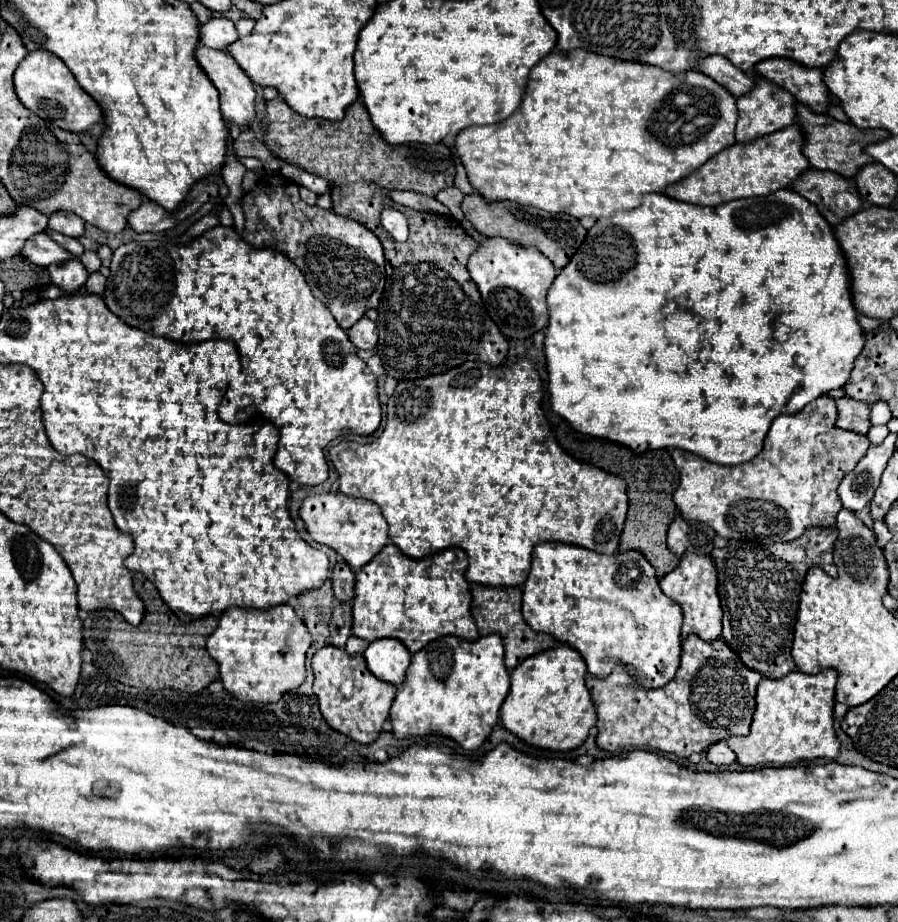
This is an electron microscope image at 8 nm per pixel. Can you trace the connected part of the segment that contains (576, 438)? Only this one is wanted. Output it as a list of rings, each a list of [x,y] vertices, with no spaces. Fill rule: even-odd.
[[[562,420],[556,426],[556,438],[560,440],[560,444],[566,444],[566,450],[572,452],[572,456],[576,456],[578,460],[586,460],[592,462],[612,474],[618,474],[626,480],[628,484],[628,520],[624,522],[624,530],[622,530],[622,538],[620,538],[620,548],[618,550],[638,550],[646,556],[646,560],[654,566],[658,578],[666,576],[668,572],[672,572],[672,568],[678,566],[678,560],[666,546],[666,532],[670,522],[676,516],[676,504],[672,500],[674,490],[678,488],[678,470],[672,462],[672,456],[668,450],[654,450],[650,454],[634,454],[628,452],[626,448],[620,448],[618,444],[610,444],[610,442],[602,442],[602,440],[592,440],[590,436],[582,436],[576,430],[572,430],[572,426]]]

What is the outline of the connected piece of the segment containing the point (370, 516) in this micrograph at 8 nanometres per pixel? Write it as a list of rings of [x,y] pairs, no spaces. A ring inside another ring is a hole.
[[[314,494],[300,506],[300,518],[318,544],[334,548],[354,570],[368,564],[390,540],[388,524],[376,502],[364,498],[350,498],[344,494]]]

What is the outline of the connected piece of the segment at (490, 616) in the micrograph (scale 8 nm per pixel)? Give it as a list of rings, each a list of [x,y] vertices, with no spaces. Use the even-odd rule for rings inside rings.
[[[472,584],[472,616],[476,620],[478,632],[480,636],[488,636],[492,632],[500,634],[504,640],[504,648],[506,648],[506,668],[512,670],[516,668],[516,664],[520,664],[520,660],[548,650],[552,646],[556,646],[558,642],[554,640],[554,636],[544,634],[544,632],[534,632],[526,620],[522,618],[522,590],[518,586],[484,586],[484,584]]]

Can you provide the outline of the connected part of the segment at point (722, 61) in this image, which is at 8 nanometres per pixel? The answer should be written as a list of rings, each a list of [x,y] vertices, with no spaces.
[[[712,54],[712,56],[700,58],[698,70],[704,72],[704,74],[708,74],[718,84],[724,84],[724,88],[728,88],[734,96],[742,96],[742,92],[748,92],[748,88],[752,88],[752,78],[748,74],[740,72],[724,56]]]

